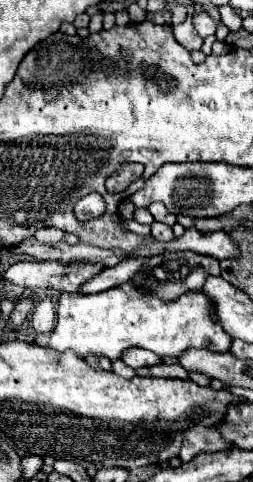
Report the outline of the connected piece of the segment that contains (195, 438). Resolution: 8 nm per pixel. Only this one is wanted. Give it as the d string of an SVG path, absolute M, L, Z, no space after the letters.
M194 426L184 432L184 446L182 446L184 460L182 462L194 460L196 454L200 454L200 452L224 452L230 448L232 448L232 444L228 444L228 440L224 440L218 430Z

